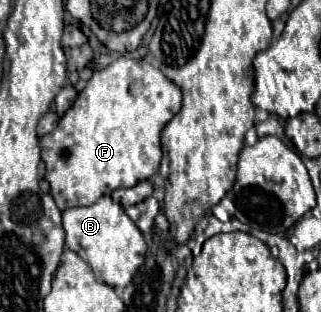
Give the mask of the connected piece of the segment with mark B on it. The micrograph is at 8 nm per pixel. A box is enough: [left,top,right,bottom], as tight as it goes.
[63,196,147,288]

